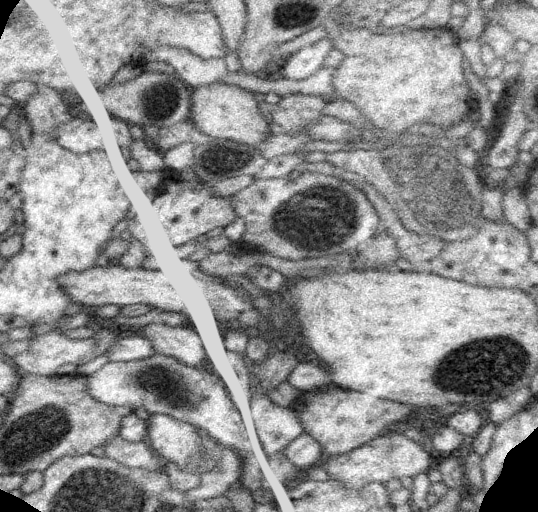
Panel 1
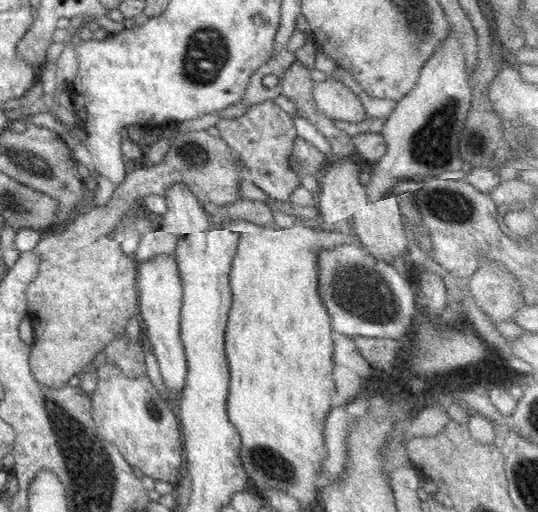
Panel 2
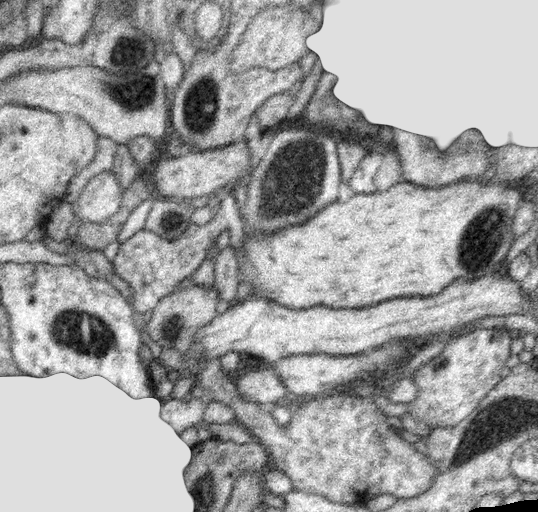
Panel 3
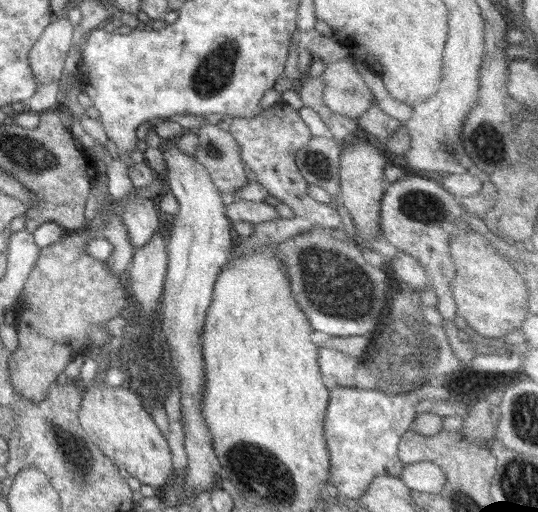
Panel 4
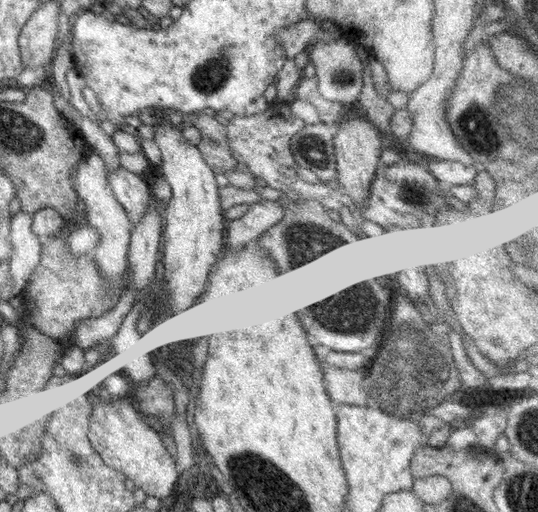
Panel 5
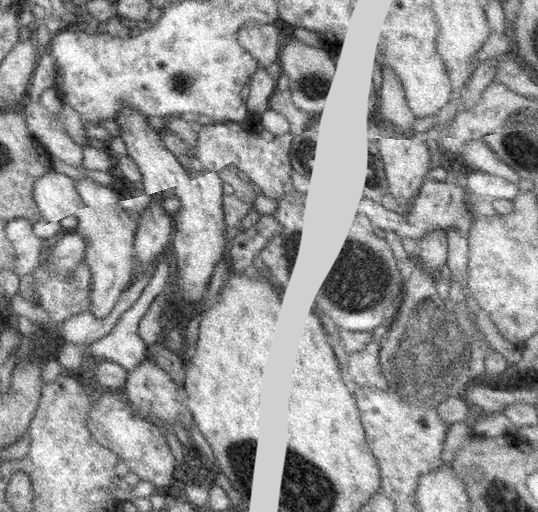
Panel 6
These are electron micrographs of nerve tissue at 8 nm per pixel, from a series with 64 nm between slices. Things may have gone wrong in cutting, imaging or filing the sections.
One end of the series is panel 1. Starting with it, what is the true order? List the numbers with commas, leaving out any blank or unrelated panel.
1, 6, 5, 4, 3, 2

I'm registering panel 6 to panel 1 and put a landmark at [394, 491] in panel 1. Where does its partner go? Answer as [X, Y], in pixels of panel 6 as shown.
[116, 473]

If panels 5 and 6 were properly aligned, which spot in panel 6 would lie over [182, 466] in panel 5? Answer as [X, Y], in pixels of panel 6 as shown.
[180, 453]

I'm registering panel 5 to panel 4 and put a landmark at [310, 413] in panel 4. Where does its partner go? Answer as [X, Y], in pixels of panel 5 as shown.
[318, 431]

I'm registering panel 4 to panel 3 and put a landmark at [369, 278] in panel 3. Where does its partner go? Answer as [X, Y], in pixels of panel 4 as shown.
[234, 352]

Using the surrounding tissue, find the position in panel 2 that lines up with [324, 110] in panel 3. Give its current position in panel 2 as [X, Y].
[422, 327]

